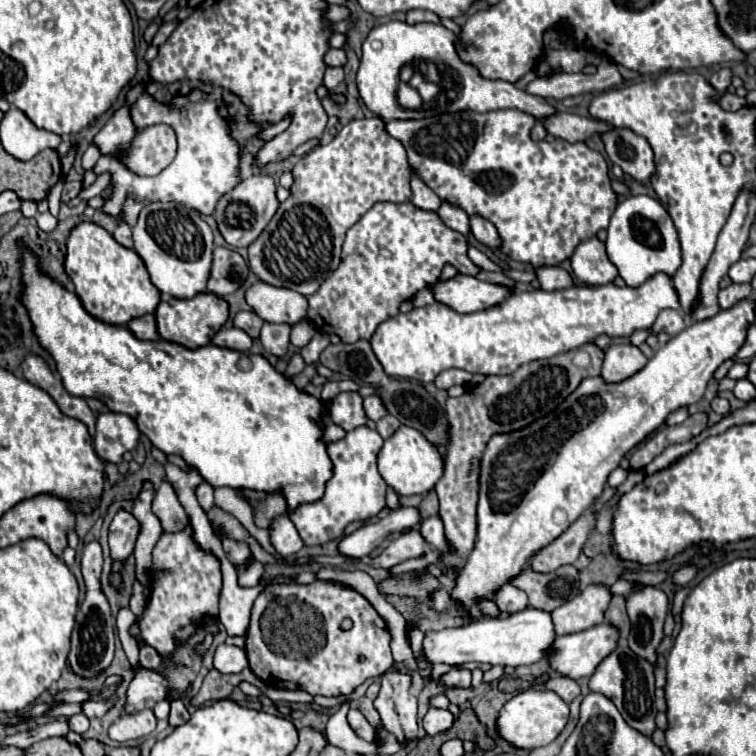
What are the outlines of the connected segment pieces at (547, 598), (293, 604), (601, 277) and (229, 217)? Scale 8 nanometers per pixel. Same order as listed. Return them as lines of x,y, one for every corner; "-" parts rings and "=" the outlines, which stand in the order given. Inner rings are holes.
527,564
519,576
509,580
509,584
529,596
529,606
551,612
579,592
579,574
573,566
561,566
555,572
541,574
=
315,580
305,586
277,584
261,592
251,610
251,624
247,630
245,650
249,658
249,668
267,686
305,690
309,694
323,694
323,696
343,696
353,692
367,678
381,676
393,666
389,642
391,642
391,634
385,620
361,594
337,582
-
343,618
353,620
353,628
347,632
339,628
=
597,238
581,242
571,256
573,274
585,284
609,284
617,278
615,264
607,258
605,244
=
255,174
247,180
241,180
231,192
227,192
215,208
215,220
219,224
219,230
227,244
241,248
249,246
251,242
257,240
257,236
263,232
263,228
269,224
273,214
279,208
279,200
275,196
275,180
265,174

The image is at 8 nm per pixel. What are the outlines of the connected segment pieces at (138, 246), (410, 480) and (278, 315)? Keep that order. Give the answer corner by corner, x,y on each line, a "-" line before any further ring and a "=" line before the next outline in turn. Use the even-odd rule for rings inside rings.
147,202
133,226
133,250
143,258
151,282
163,294
193,298
205,292
213,256
213,232
195,210
179,202
=
399,426
385,442
377,454
377,466
381,478
393,488
399,496
415,496
429,492
437,480
443,476
443,460
441,454
431,442
427,442
415,428
=
259,280
247,290
245,298
265,322
293,326
307,316
307,298
289,288
277,288

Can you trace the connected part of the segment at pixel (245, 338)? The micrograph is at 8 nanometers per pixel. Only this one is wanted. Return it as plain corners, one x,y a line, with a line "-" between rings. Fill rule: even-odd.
221,328
217,336
213,336
213,344
231,348
231,350
239,350
239,352
249,352
253,340
249,334
245,334
239,328

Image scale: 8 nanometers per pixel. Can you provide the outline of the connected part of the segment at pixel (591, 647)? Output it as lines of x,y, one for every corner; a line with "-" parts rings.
599,624
577,634
555,636
547,660
551,670
579,680
595,672
595,666
617,646
617,640
619,632
609,624

